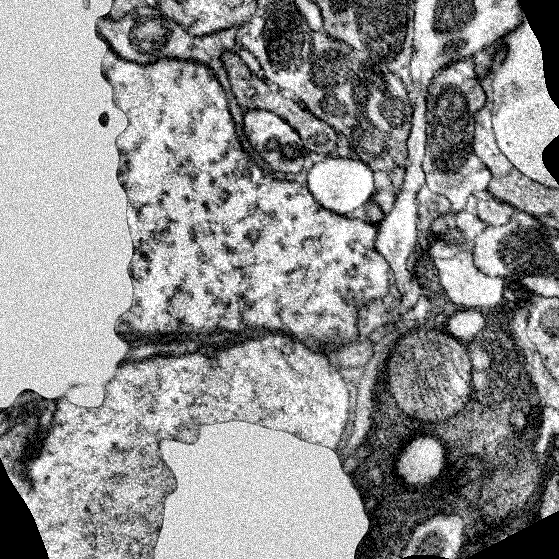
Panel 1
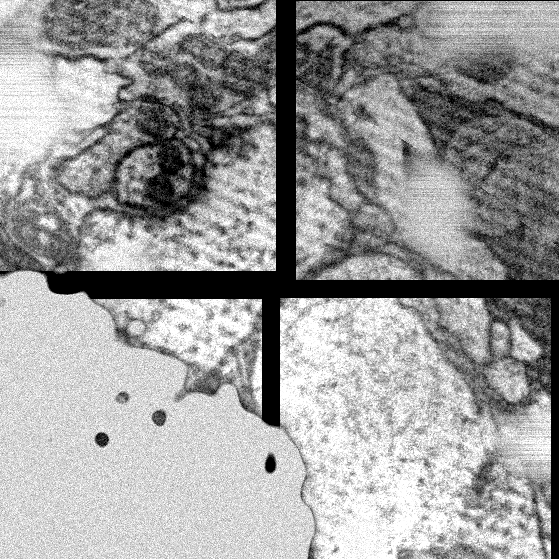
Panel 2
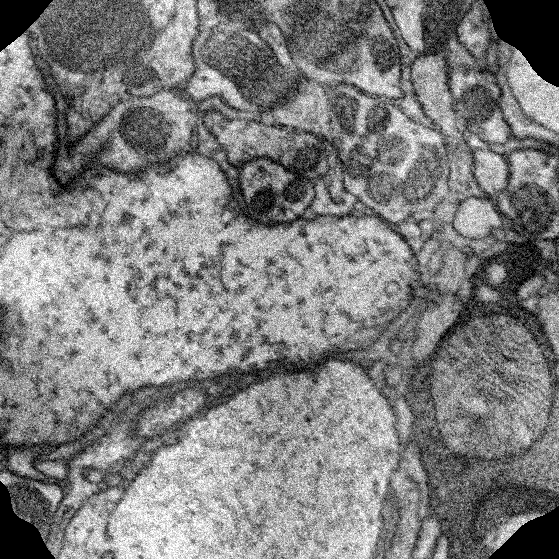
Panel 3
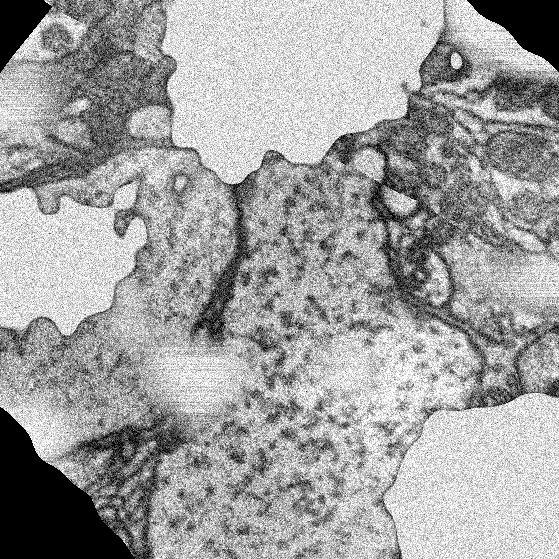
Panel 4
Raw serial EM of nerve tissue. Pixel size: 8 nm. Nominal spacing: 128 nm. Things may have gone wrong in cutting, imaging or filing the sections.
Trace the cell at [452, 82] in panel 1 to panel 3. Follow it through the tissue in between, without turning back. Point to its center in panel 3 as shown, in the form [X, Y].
[475, 94]

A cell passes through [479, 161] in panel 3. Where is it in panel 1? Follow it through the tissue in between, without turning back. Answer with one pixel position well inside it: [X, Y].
[494, 214]

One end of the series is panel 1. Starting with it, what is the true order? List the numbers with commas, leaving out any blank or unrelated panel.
1, 4, 3, 2

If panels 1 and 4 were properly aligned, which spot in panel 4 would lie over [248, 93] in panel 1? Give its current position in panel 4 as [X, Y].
[472, 302]

